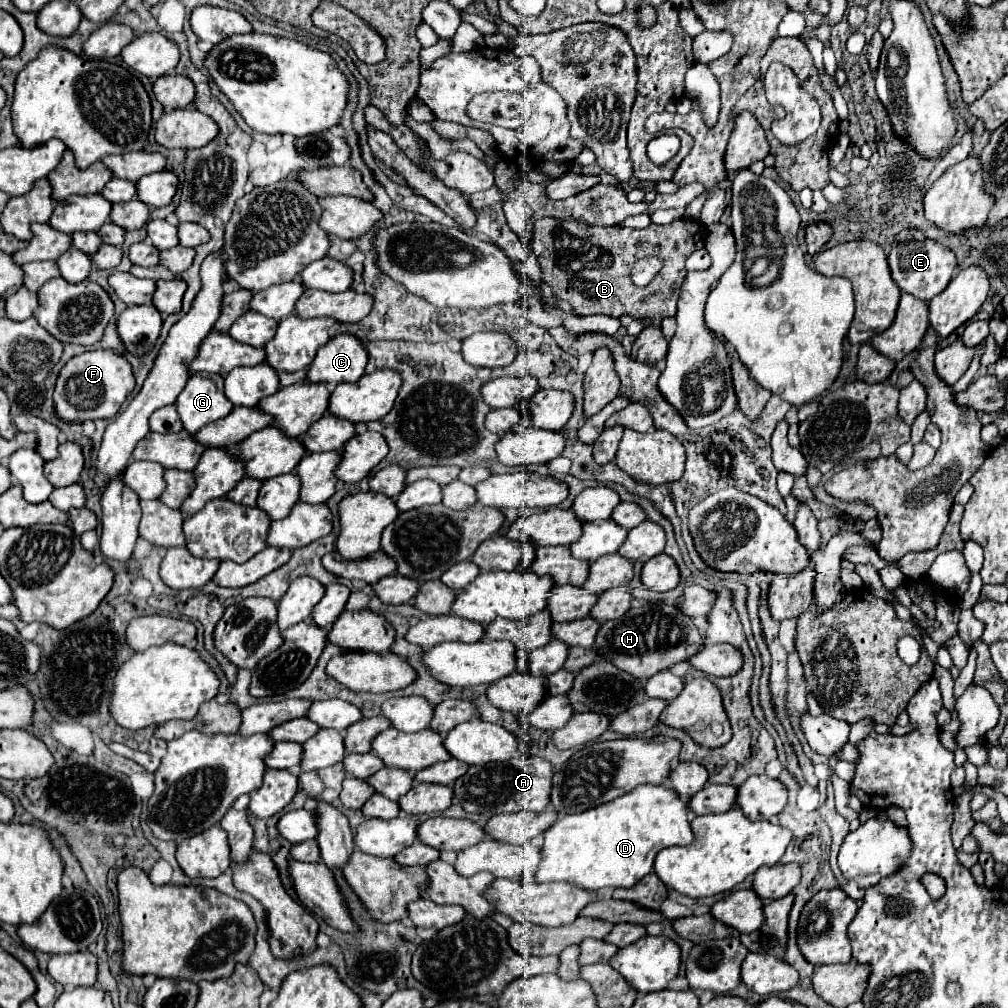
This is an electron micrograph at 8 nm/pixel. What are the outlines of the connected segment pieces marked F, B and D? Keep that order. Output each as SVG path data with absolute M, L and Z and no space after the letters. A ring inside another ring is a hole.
M96 349L72 357L60 371L54 389L56 417L64 423L82 423L86 419L112 419L134 389L130 363L110 349Z
M538 219L532 229L532 251L538 257L542 281L552 287L558 301L568 303L578 315L630 315L646 327L652 323L660 325L662 319L676 315L676 301L686 277L686 257L696 249L704 249L702 229L706 227L700 221L690 219L676 219L670 225L650 225L640 231L620 225L608 229L584 225L584 221ZM646 255L660 255L666 265L646 289L638 289L630 285L630 265Z
M638 785L630 793L618 797L614 801L608 801L604 805L598 805L594 809L588 809L584 813L559 815L556 823L550 829L546 829L542 835L534 837L530 841L524 841L524 843L532 843L542 849L542 859L540 859L536 873L532 877L526 877L525 871L522 881L510 879L508 881L520 883L524 887L528 883L566 881L566 883L576 885L586 891L598 891L602 887L632 887L644 875L648 875L652 871L654 857L660 849L670 847L670 845L688 845L688 843L692 843L692 839L694 839L694 833L692 833L690 821L688 821L688 805L684 801L680 801L680 797L670 787Z

